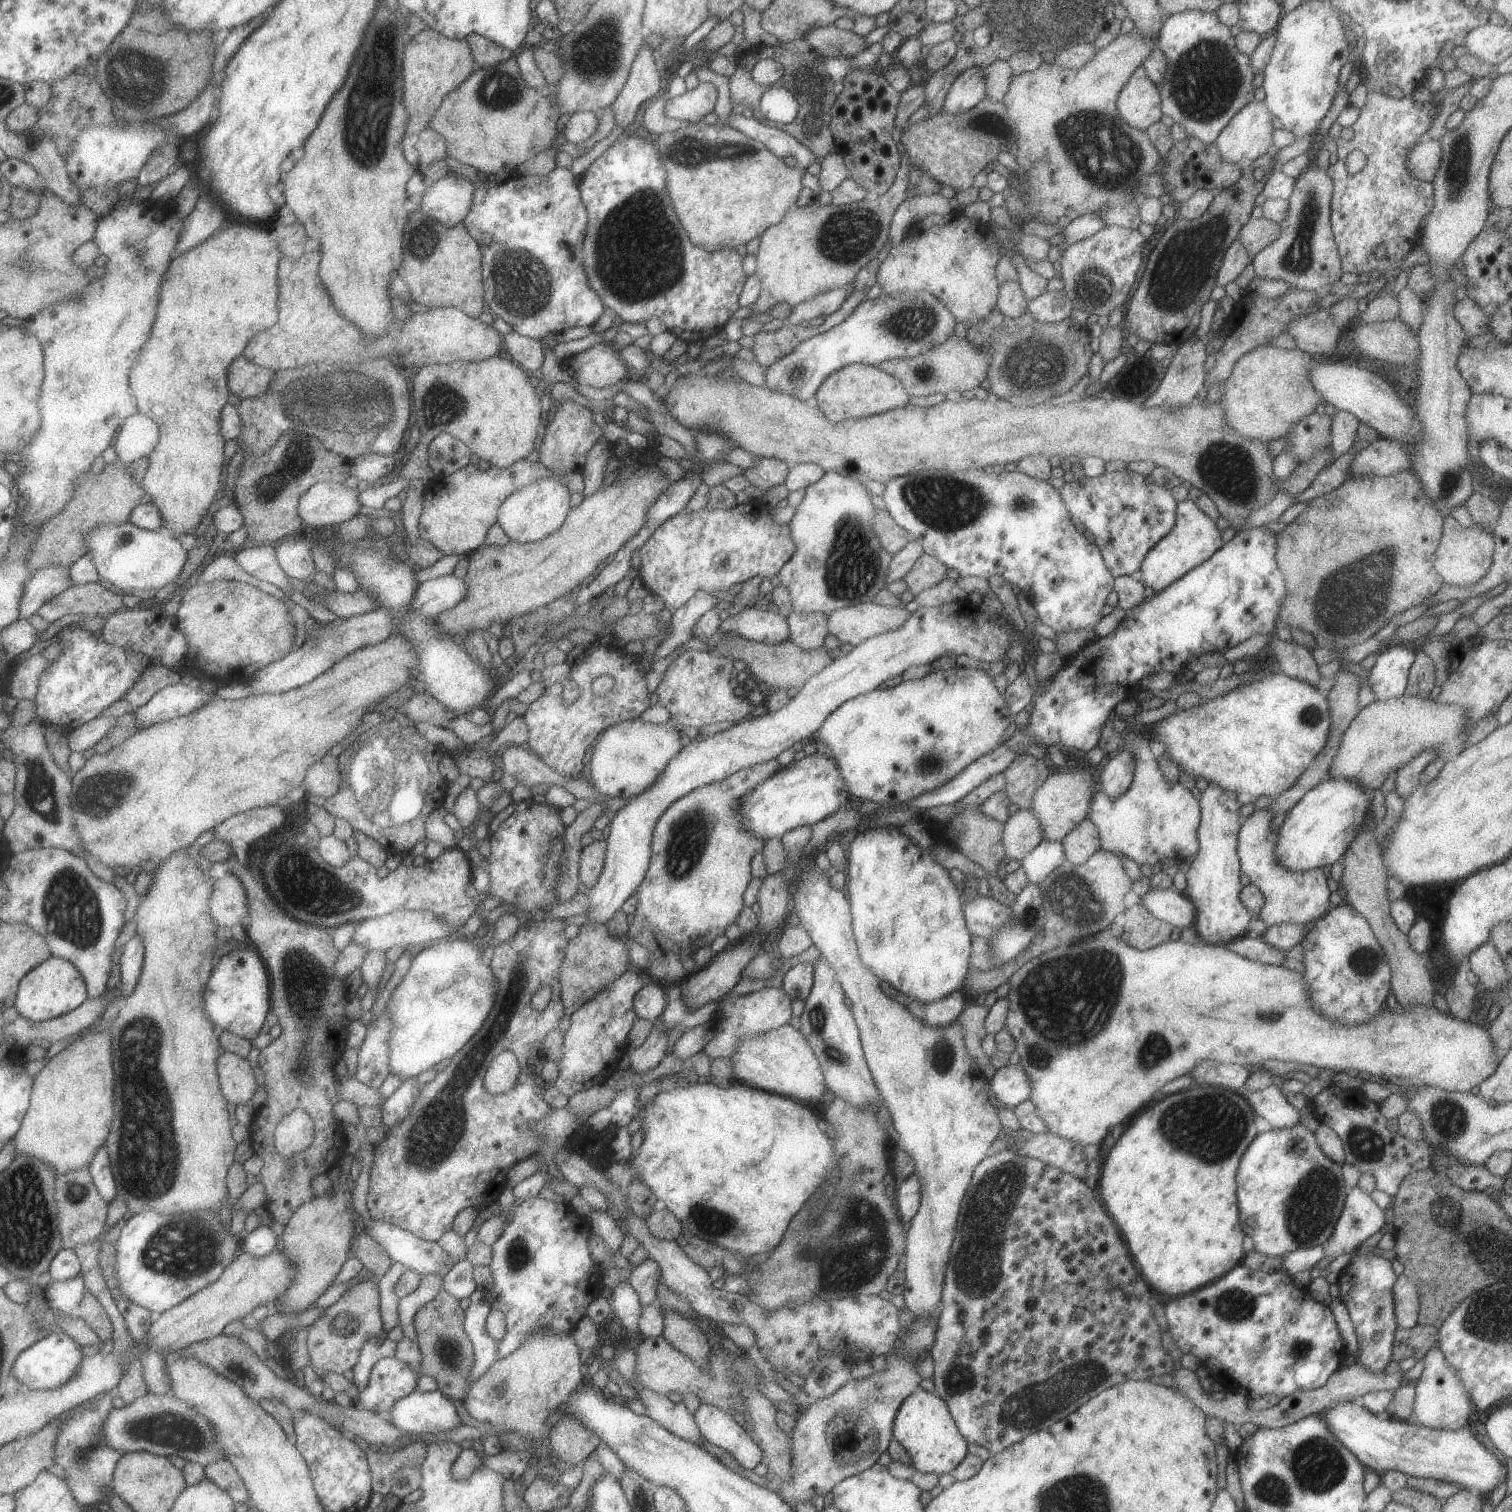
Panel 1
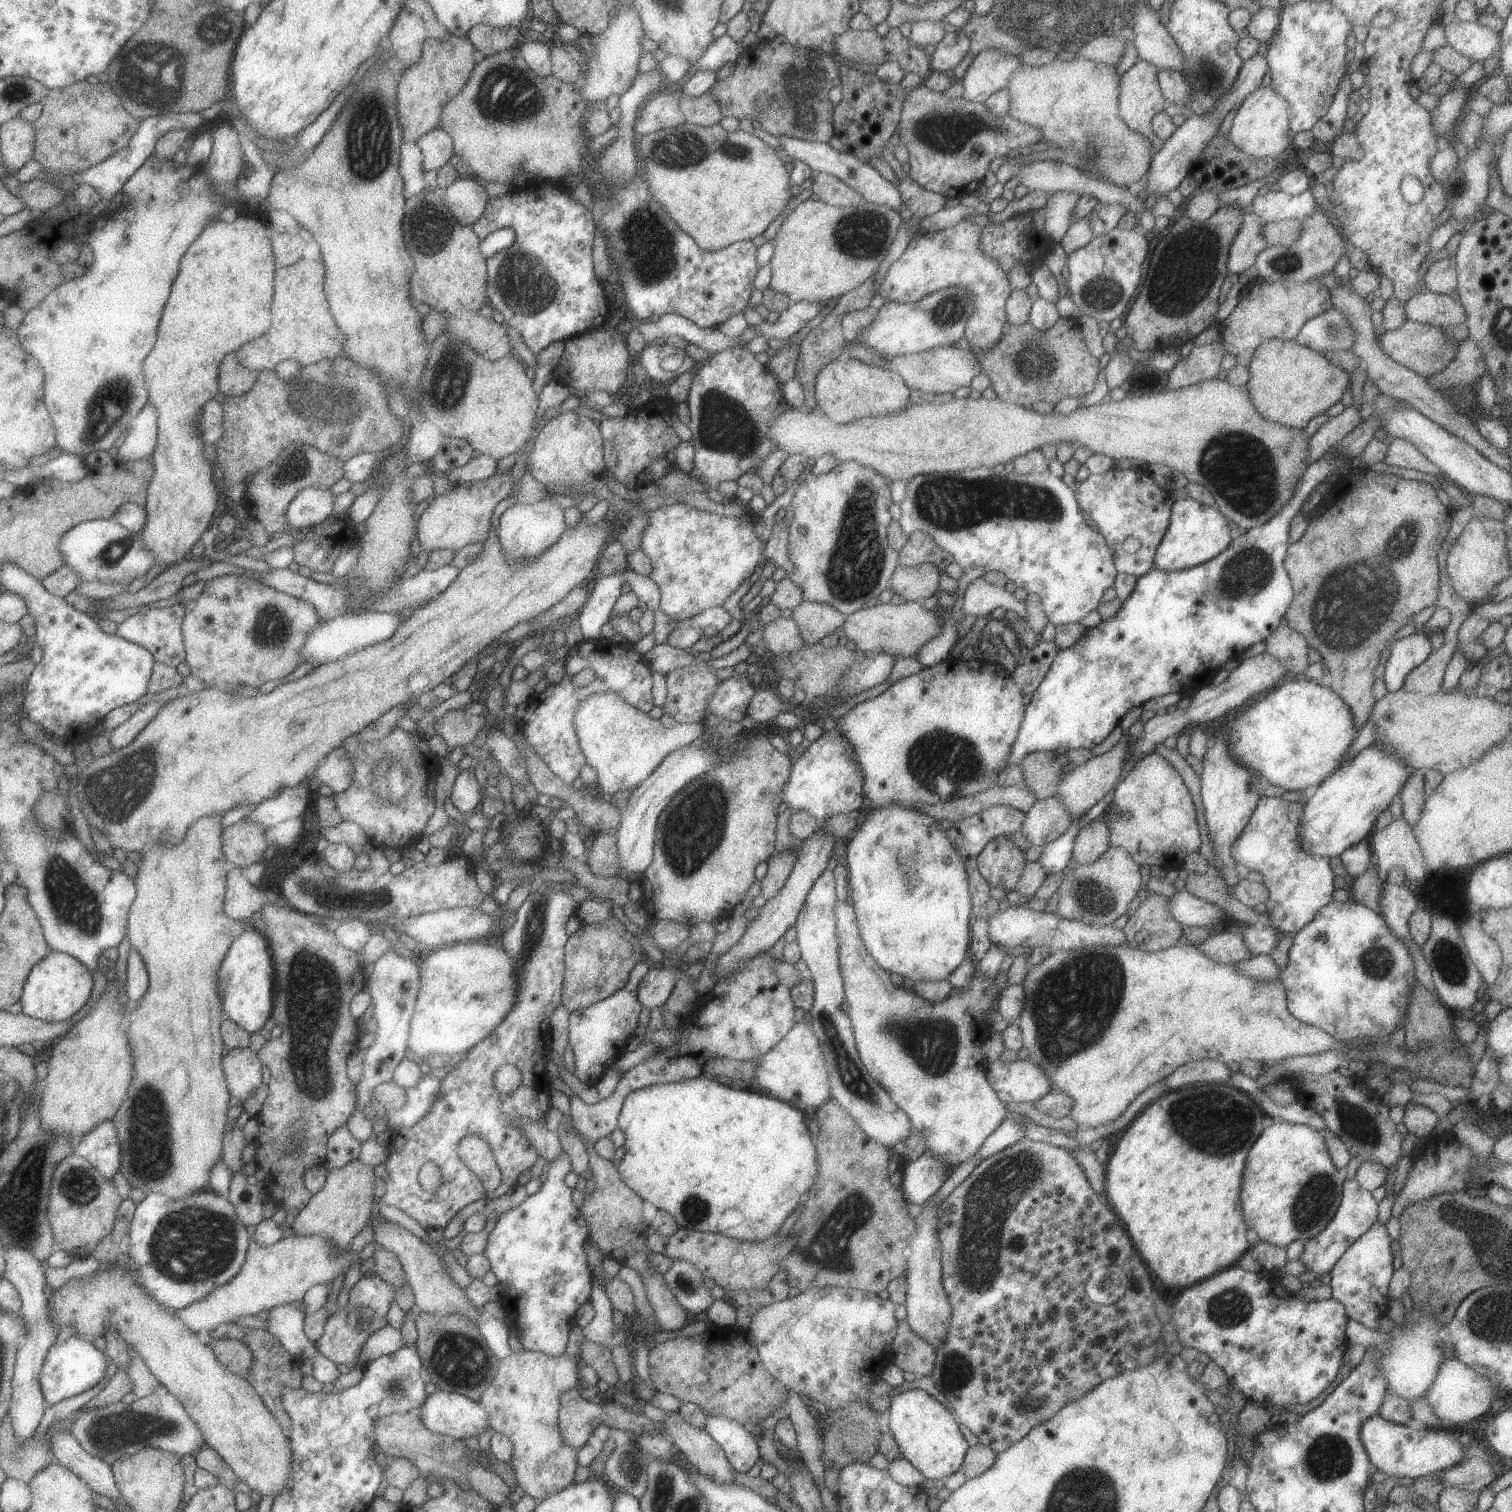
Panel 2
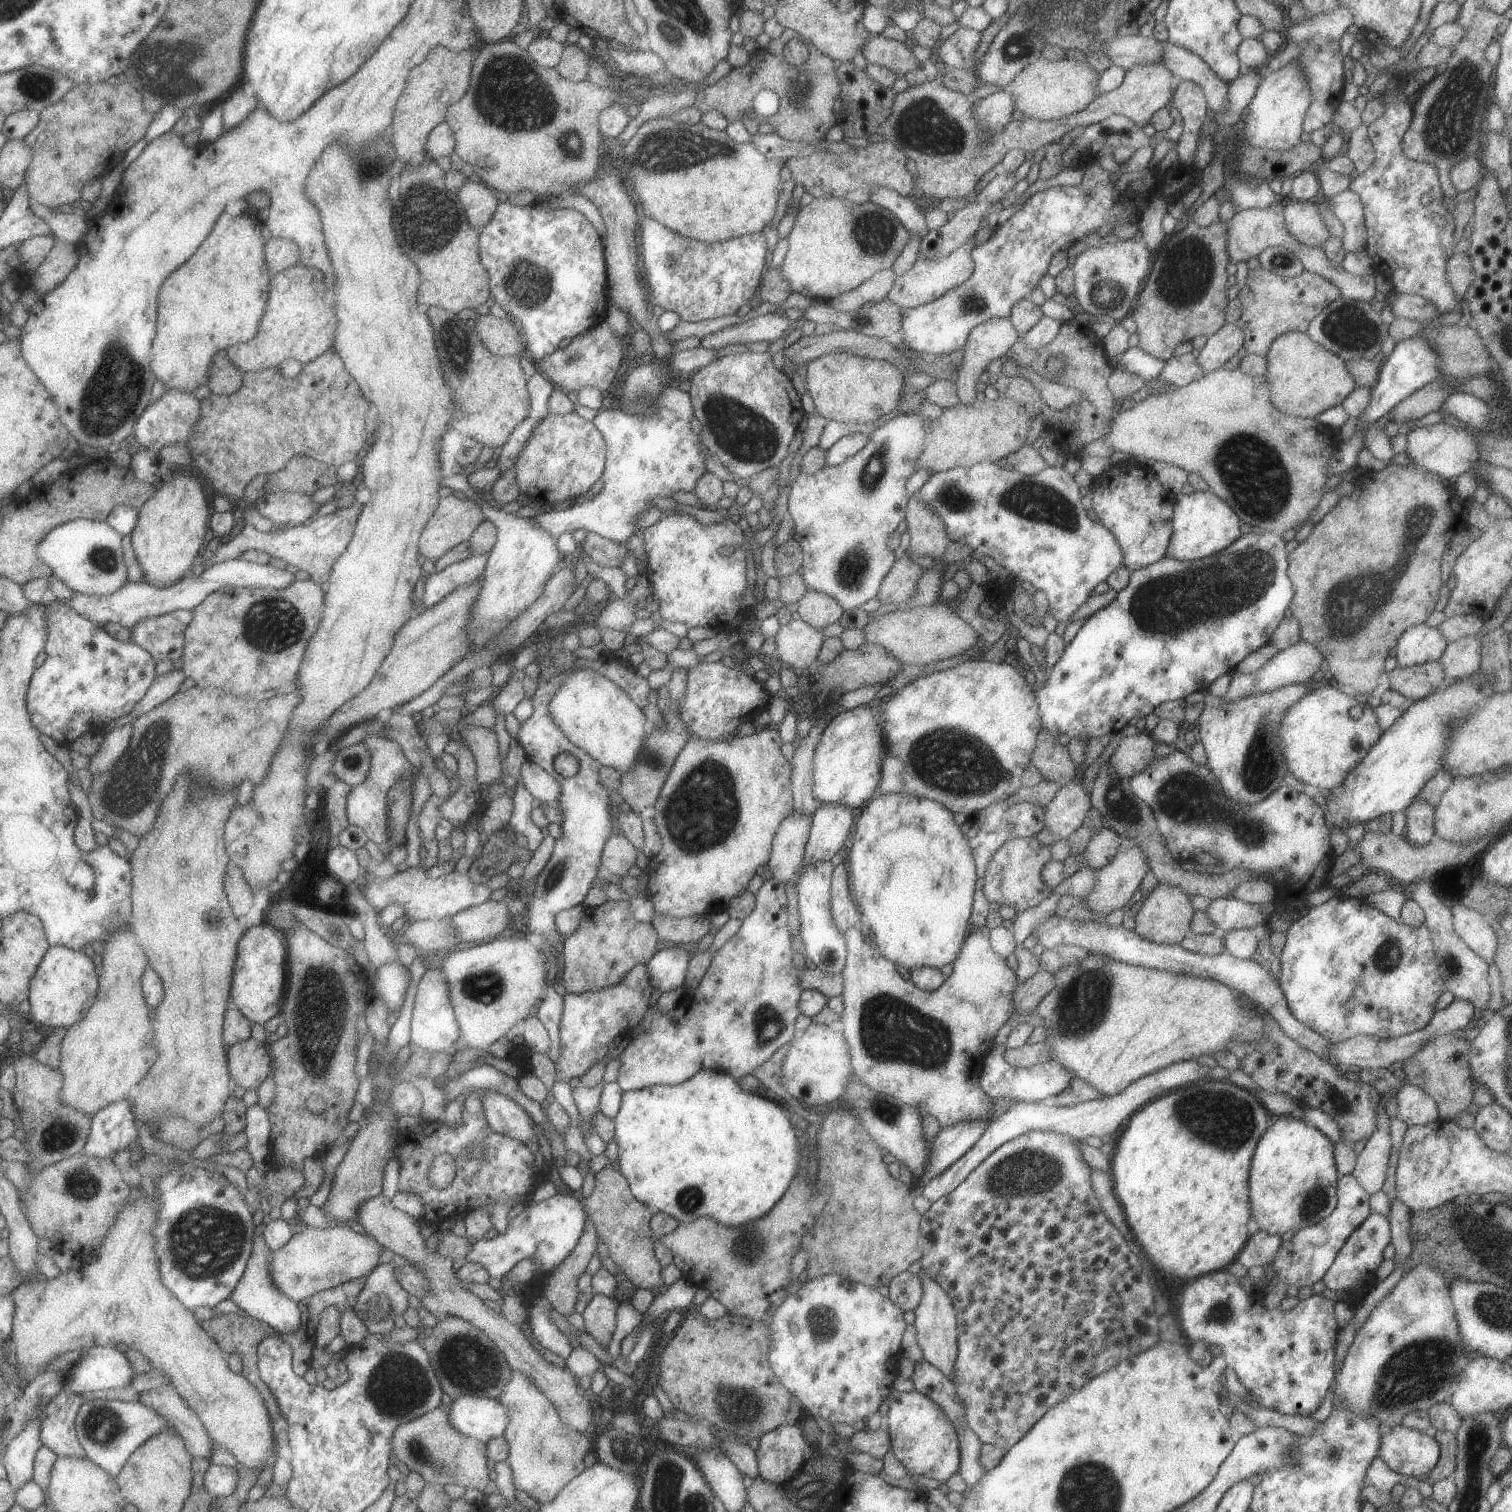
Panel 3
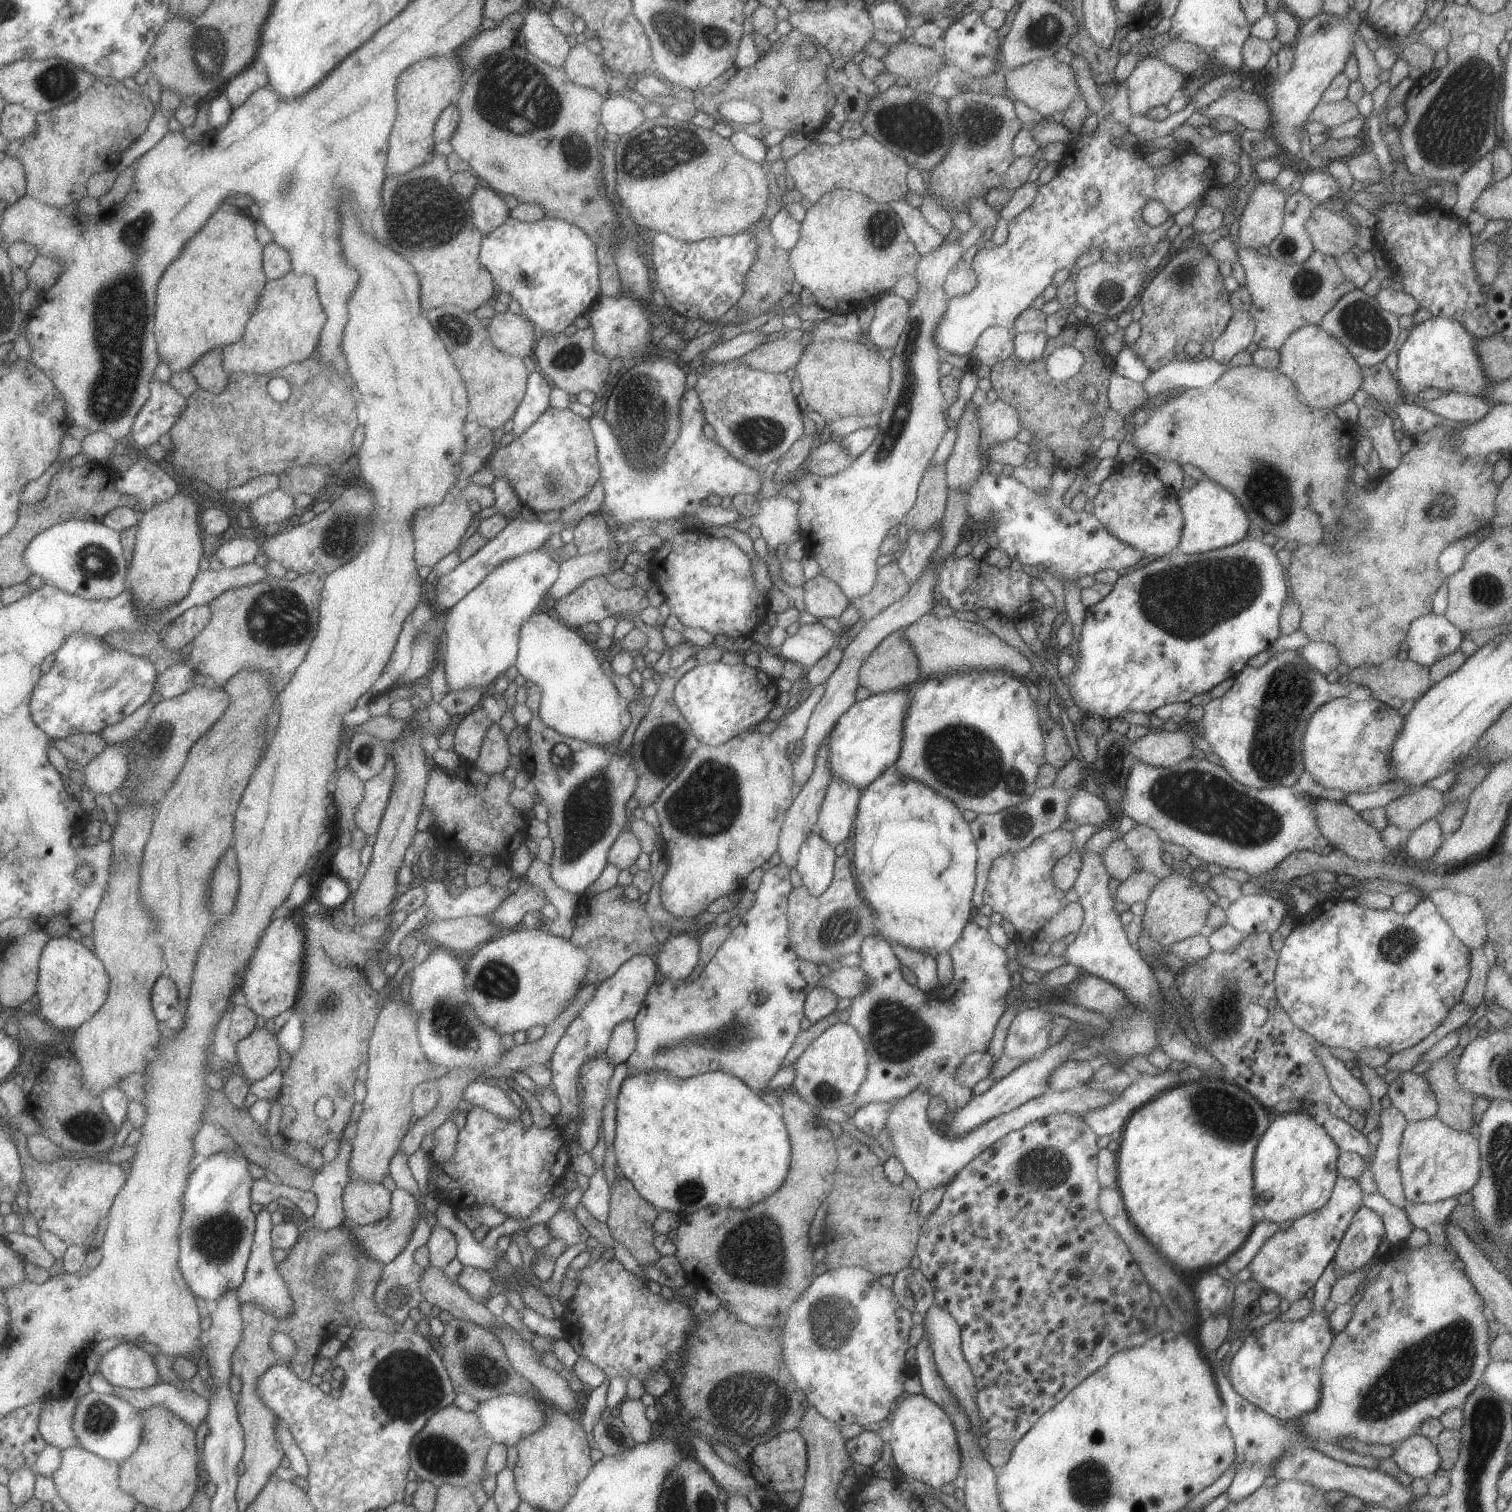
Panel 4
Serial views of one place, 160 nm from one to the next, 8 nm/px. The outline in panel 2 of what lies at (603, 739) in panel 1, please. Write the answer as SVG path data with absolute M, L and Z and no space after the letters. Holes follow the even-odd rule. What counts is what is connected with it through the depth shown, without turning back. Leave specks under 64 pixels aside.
M615 691L593 693L585 697L574 710L574 731L586 764L596 772L597 791L612 795L614 792L633 790L661 764L663 757L672 750L685 747L704 731L704 723L675 723L672 728L664 728L659 719L651 718L632 704L626 703Z

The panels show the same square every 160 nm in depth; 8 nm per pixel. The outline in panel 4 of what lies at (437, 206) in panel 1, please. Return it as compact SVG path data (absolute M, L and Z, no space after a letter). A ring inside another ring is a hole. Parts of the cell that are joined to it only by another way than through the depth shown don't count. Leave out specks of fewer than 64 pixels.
M483 184L477 186L472 192L468 203L472 210L473 224L482 236L495 230L509 217L509 210L502 199L502 195Z

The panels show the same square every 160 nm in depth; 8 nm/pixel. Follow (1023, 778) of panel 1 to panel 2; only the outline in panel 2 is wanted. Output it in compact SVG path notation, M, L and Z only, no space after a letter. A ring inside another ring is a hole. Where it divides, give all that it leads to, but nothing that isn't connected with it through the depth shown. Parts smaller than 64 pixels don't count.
M1033 751L1019 762L1024 776L1023 785L1037 800L1046 799L1056 792L1065 768L1055 759L1055 751Z

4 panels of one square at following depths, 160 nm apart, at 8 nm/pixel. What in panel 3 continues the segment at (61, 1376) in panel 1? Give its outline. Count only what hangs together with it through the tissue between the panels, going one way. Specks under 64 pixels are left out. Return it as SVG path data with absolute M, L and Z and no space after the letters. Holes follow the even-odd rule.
M95 1346L69 1370L66 1387L84 1394L99 1389L132 1387L137 1371L125 1352L114 1346Z

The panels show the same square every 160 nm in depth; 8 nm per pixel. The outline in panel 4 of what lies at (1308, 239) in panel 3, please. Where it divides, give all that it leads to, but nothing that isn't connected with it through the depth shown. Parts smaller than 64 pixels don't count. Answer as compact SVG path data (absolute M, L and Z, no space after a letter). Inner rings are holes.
M1317 204L1305 221L1305 230L1310 236L1313 250L1325 256L1338 257L1347 251L1357 240L1356 221L1344 213L1327 210Z

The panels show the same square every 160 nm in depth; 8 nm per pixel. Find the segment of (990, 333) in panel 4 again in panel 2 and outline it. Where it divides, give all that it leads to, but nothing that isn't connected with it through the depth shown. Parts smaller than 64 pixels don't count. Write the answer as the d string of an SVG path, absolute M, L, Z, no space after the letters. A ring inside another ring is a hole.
M962 219L949 229L915 233L901 256L885 270L877 290L883 301L912 304L943 288L965 288L971 294L973 304L971 316L967 318L964 329L971 355L977 350L991 350L997 344L1001 337L1001 328L1006 322L1005 302L1013 290L999 262L981 252L981 230L972 222Z

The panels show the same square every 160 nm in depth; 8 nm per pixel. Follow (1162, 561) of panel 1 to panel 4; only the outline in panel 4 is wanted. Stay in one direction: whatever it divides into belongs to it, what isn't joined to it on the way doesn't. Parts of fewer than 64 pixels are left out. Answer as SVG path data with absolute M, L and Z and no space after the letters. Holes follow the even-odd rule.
M1203 476L1191 488L1180 488L1178 503L1184 518L1182 533L1176 548L1186 555L1201 554L1223 548L1245 539L1250 520L1239 501L1220 484Z

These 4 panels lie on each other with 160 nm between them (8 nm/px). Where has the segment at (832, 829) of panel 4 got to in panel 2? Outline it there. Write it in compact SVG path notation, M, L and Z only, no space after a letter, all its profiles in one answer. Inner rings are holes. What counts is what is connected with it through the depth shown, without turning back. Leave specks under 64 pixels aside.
M821 827L815 829L808 837L801 838L800 851L796 856L795 864L785 881L785 884L770 899L767 899L762 907L758 908L758 915L755 919L748 922L743 936L721 955L715 964L713 978L719 975L725 976L731 969L746 961L759 951L767 951L773 943L784 934L789 928L794 926L799 909L803 906L807 892L815 879L825 870L827 860L833 853L836 838Z

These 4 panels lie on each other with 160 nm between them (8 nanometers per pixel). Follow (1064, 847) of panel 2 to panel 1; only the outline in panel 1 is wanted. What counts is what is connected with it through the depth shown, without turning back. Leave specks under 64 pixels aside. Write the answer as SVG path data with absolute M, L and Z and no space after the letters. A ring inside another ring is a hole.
M1042 841L1036 848L1033 848L1019 863L1020 868L1025 872L1028 883L1039 882L1049 876L1053 868L1057 868L1063 860L1066 860L1063 854L1061 842Z

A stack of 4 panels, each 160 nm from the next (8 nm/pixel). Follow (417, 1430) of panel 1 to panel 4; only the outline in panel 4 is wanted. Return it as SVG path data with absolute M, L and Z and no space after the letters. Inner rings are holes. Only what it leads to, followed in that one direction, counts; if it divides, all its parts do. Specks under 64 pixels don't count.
M531 1393L510 1394L481 1401L473 1412L476 1414L476 1419L479 1419L480 1427L492 1438L494 1443L501 1443L509 1447L514 1446L523 1437L538 1431L544 1425L546 1404L547 1402L543 1402L541 1398L535 1400Z

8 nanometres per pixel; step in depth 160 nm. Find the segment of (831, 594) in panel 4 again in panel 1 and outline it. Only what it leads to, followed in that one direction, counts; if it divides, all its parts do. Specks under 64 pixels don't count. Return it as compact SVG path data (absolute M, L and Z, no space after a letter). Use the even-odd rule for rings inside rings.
M790 612L786 617L788 640L801 650L824 648L825 636L829 635L825 618L827 615L821 612Z

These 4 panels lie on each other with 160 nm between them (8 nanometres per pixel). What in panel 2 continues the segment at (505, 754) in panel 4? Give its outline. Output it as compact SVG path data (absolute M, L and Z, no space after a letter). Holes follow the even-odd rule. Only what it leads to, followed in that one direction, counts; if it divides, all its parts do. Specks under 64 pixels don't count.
M461 710L445 711L443 715L436 718L435 734L447 742L447 752L456 745L467 745L473 743L477 734L483 730L488 718L485 714L471 716Z

